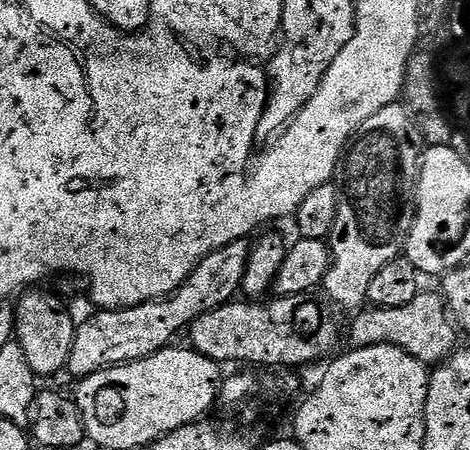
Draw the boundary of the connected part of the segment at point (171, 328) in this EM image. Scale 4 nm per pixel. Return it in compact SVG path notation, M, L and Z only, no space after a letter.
M250 238L238 239L209 253L209 257L202 259L193 273L189 273L178 291L166 299L154 299L136 307L125 307L121 311L96 310L89 321L75 328L66 374L71 374L72 380L78 381L110 367L120 367L145 357L153 357L153 353L172 346L178 331L186 332L191 323L197 321L197 317L225 306L240 294L251 245Z

